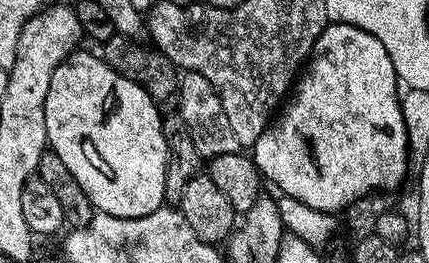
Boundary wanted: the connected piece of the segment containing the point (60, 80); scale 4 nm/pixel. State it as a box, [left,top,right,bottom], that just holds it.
[44,49,168,218]

